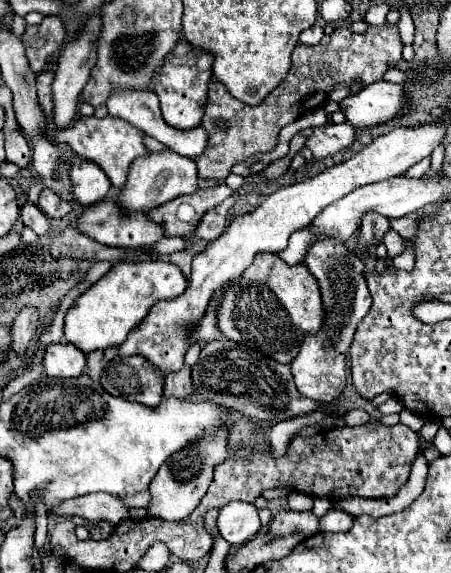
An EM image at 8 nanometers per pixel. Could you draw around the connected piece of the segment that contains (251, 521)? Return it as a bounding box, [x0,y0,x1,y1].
[218,501,260,545]

